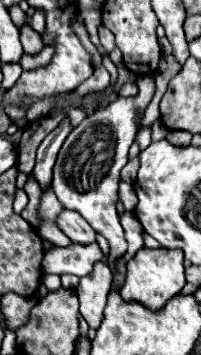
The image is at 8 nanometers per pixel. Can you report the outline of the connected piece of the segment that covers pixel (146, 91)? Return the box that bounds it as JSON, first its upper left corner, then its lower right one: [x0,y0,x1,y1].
[52,78,154,272]

